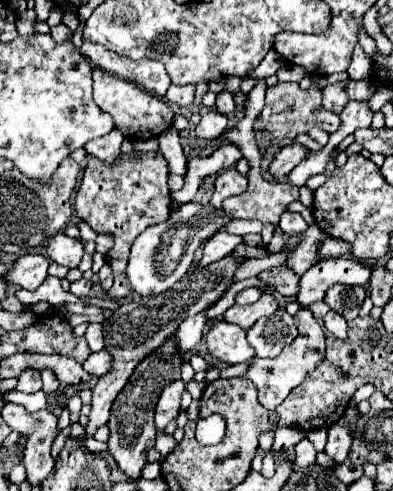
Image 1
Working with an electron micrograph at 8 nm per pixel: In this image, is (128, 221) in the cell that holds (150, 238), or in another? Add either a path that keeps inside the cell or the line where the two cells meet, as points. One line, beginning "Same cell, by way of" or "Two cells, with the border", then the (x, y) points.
Two cells, with the border (134, 292), (126, 272), (131, 247), (135, 239), (145, 229), (148, 229), (151, 225), (158, 225), (166, 221), (171, 211)

